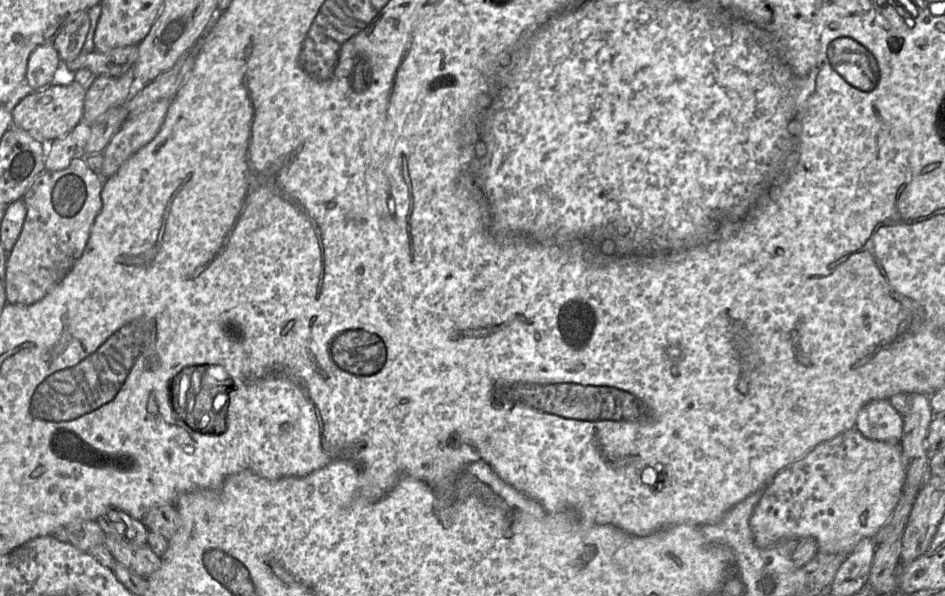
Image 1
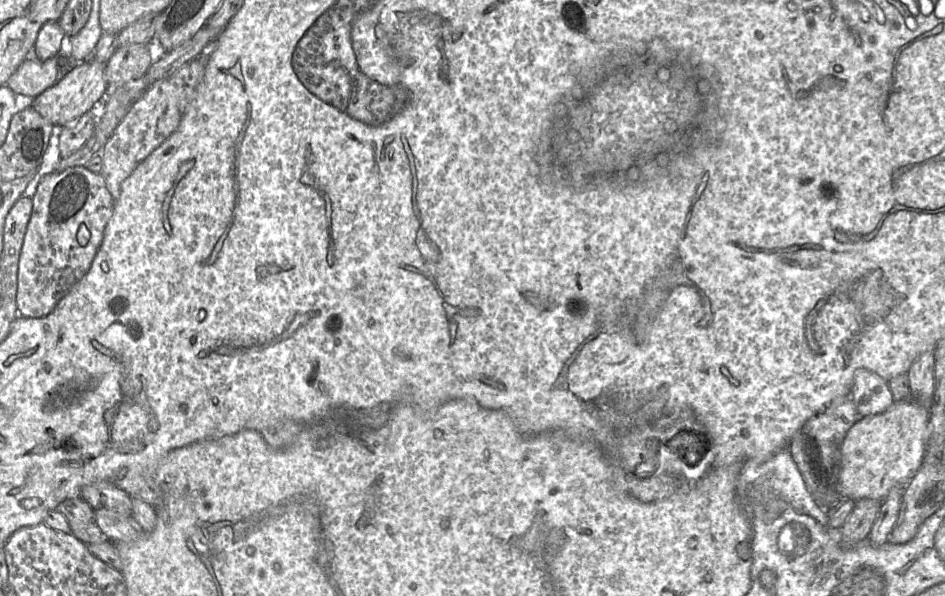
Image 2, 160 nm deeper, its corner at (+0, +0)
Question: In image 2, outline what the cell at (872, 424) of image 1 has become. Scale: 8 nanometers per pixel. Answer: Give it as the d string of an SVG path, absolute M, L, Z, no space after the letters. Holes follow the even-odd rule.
M865 369L855 373L851 397L861 417L883 413L894 404L888 382Z

